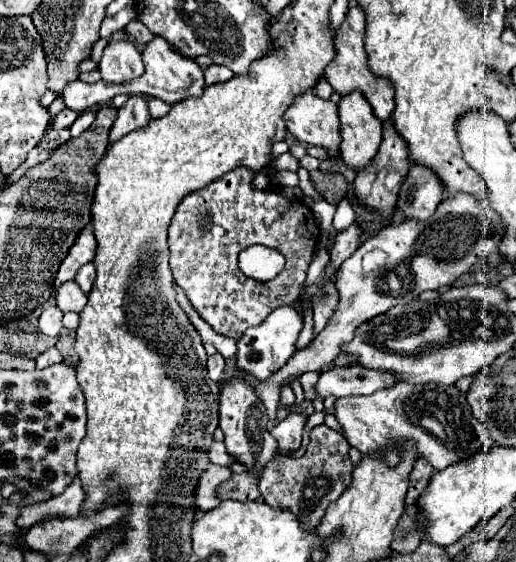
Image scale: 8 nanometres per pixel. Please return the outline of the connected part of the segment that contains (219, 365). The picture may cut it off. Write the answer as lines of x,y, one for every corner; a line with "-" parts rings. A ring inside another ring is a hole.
221,354
209,356
209,360
207,360
207,372
209,372
209,376
211,376
213,382
221,382
223,370
225,370
225,360
223,360
223,356
221,356

